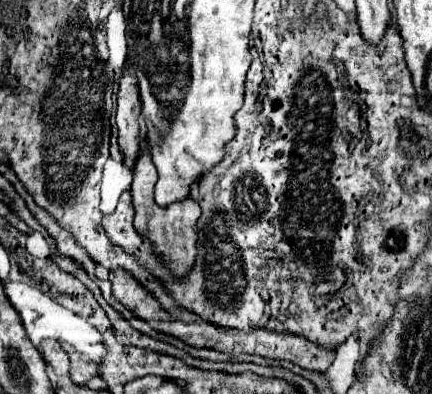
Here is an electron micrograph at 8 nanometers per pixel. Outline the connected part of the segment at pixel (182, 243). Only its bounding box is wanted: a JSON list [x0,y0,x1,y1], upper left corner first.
[132,141,200,277]

